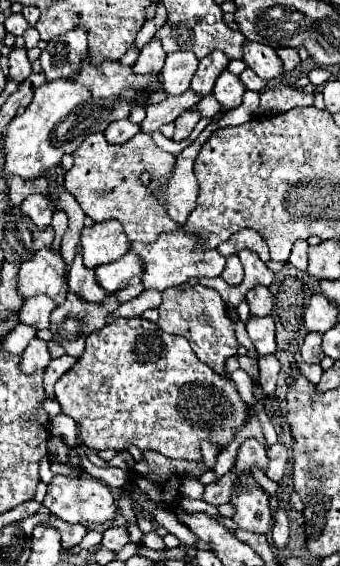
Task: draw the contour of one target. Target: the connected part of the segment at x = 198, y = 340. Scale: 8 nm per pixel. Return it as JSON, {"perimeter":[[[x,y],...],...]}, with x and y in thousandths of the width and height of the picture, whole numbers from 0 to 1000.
{"perimeter":[[[512,505],[488,516],[476,516],[476,537],[465,541],[465,551],[471,551],[471,562],[459,572],[476,583],[488,583],[494,590],[541,594],[559,604],[576,629],[588,633],[588,640],[612,643],[641,661],[665,661],[659,640],[671,629],[688,629],[700,622],[700,601],[688,594],[682,569],[665,555],[665,537],[653,534],[653,527],[635,512],[594,505],[594,516],[576,516],[571,505],[559,505],[559,509]]]}

